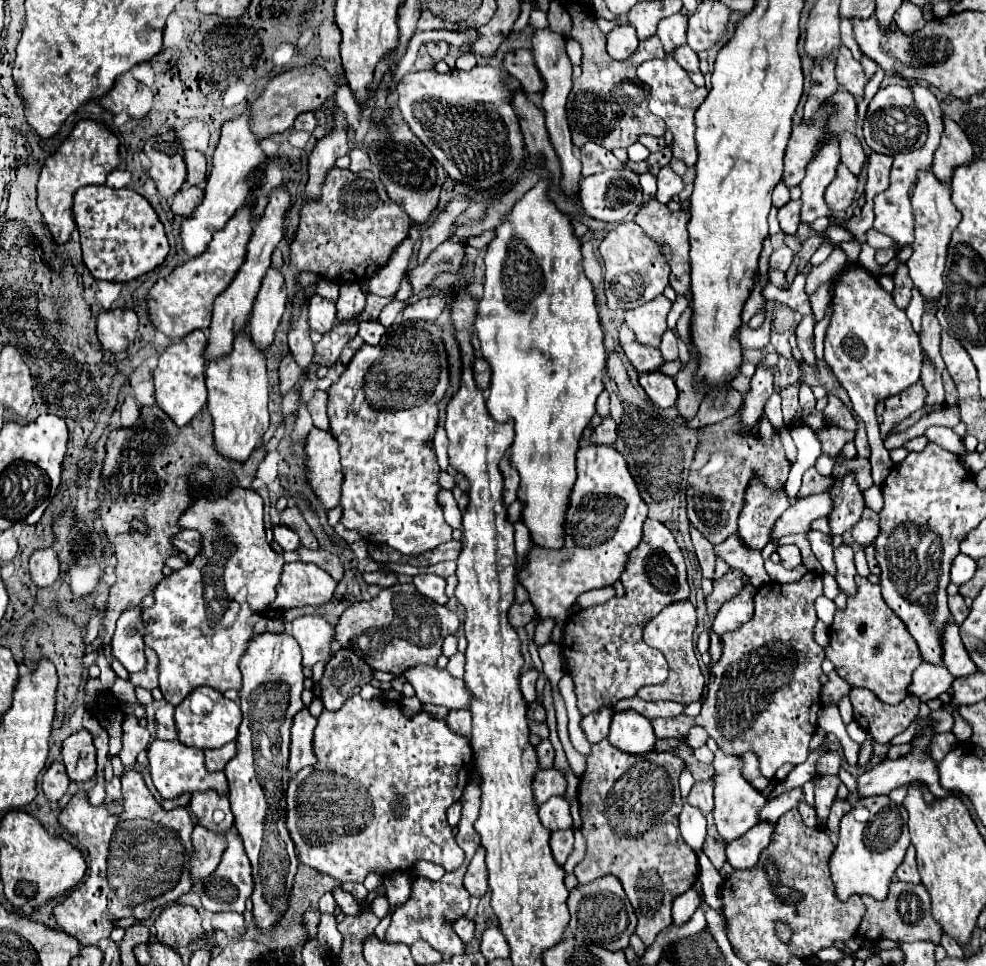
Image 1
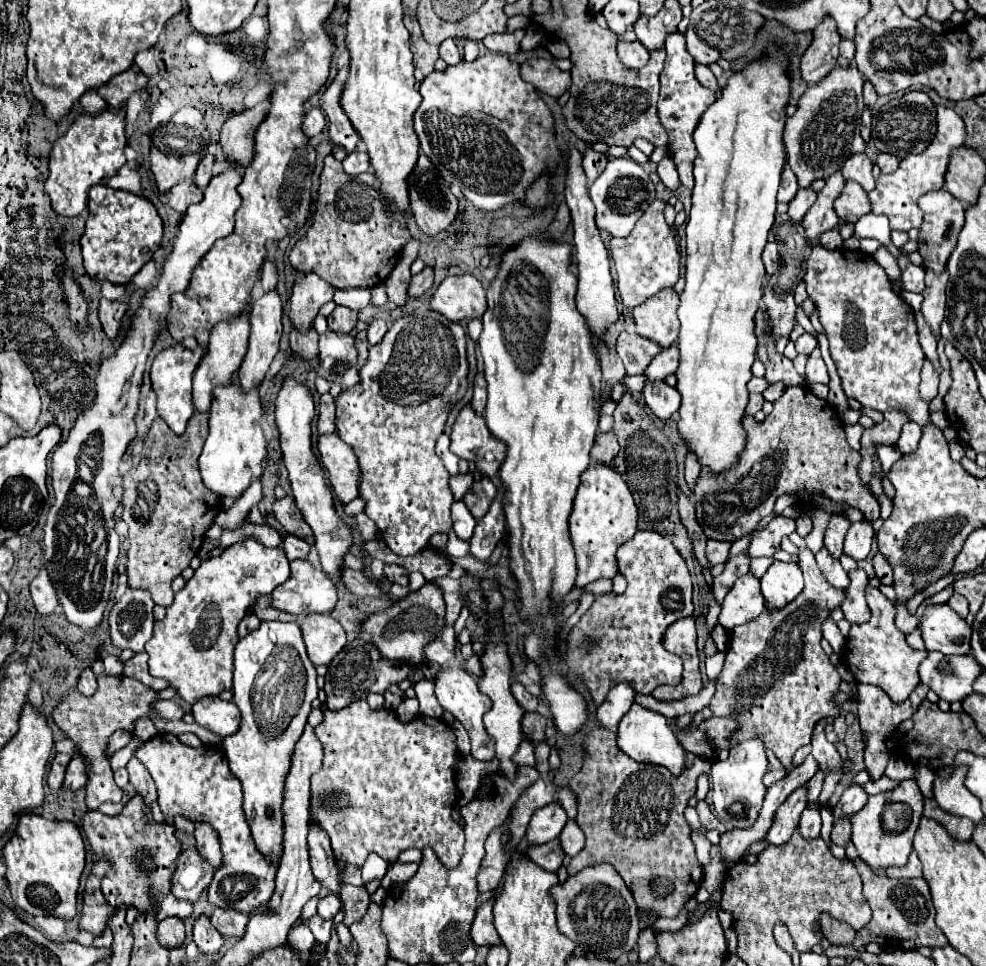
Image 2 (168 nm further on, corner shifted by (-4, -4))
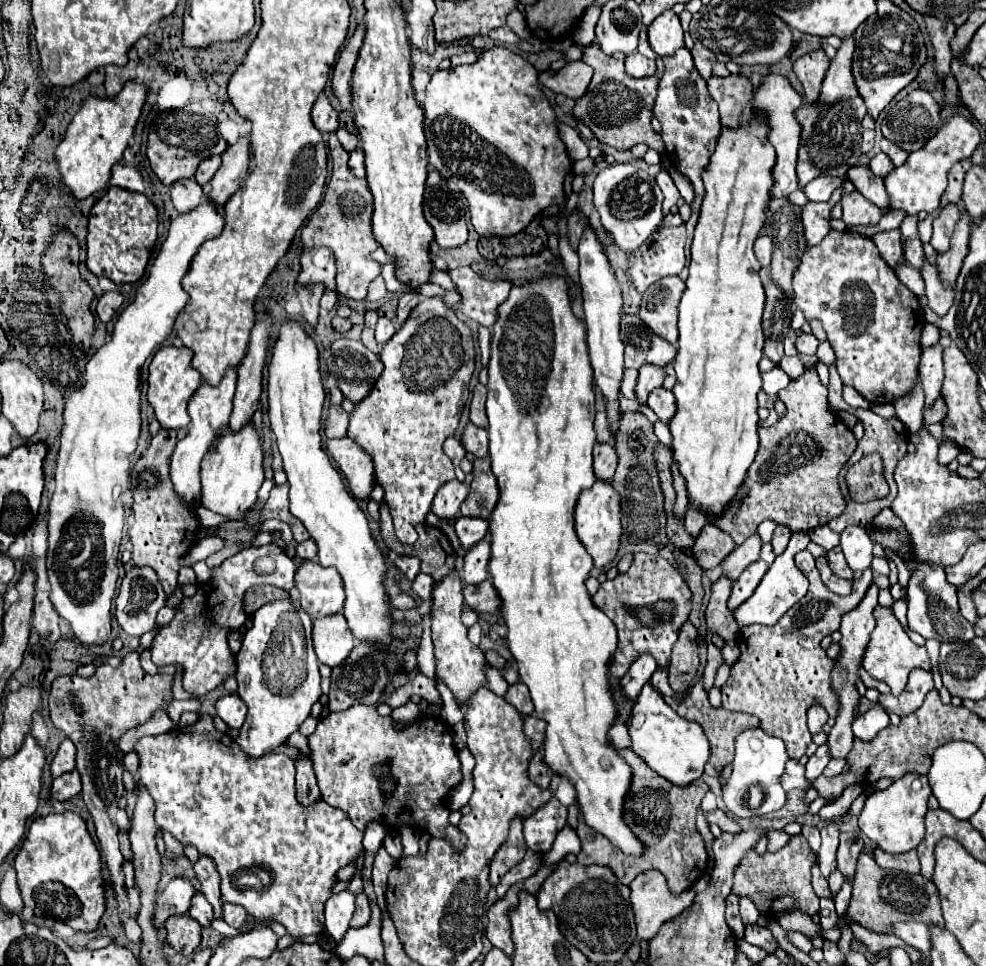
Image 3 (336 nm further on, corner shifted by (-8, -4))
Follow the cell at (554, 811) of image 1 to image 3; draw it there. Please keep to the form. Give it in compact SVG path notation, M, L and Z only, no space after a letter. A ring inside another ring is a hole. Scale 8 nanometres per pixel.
M555 796L543 804L535 814L523 820L523 836L527 848L537 854L547 854L553 846L557 832L567 824L567 806Z

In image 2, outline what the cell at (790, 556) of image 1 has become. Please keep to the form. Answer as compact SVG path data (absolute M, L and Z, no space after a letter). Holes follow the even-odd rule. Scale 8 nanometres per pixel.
M773 562L761 578L761 592L765 602L773 608L783 608L803 590L801 568L793 562Z

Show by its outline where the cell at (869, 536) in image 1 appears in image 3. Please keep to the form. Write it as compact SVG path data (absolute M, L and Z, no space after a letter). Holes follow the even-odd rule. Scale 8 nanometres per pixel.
M847 526L841 532L841 550L853 572L867 570L873 560L873 542L863 526Z

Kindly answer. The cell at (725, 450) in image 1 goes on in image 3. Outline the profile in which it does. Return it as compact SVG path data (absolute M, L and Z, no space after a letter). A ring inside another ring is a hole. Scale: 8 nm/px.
M805 368L805 372L799 378L791 380L789 386L785 386L779 392L779 398L785 402L787 414L781 420L777 420L777 424L761 428L759 454L747 472L747 480L737 492L737 498L733 500L729 510L723 516L713 518L713 524L725 530L735 540L735 544L743 544L749 536L753 536L757 532L757 526L767 518L791 528L791 532L809 532L837 518L845 510L845 500L839 492L837 474L857 448L857 440L853 432L837 418L837 414L829 410L827 388L821 384L815 368Z

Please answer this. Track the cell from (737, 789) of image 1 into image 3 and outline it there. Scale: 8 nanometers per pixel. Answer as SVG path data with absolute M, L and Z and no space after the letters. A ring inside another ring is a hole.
M751 728L751 730L745 730L743 734L739 734L735 740L735 760L731 764L733 772L727 780L727 786L723 786L723 800L725 800L727 810L731 814L735 814L737 818L753 818L753 816L767 816L767 814L783 808L787 794L781 786L781 776L785 772L787 760L789 760L789 754L785 750L785 742L781 742L781 738L767 736L761 728ZM753 784L759 784L765 792L763 802L757 808L749 806L747 790Z

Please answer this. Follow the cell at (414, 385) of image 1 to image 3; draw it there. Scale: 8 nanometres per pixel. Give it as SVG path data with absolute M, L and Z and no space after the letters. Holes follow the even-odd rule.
M441 296L423 298L419 306L413 308L411 316L401 326L401 330L389 340L389 344L383 346L381 360L384 365L381 378L373 386L369 398L355 406L349 420L347 436L361 444L361 448L371 456L375 464L375 476L377 482L385 488L385 500L389 504L399 542L413 544L417 540L415 526L425 522L437 488L455 478L453 464L449 462L449 456L443 452L443 442L455 434L461 412L467 404L467 386L475 370L471 330L445 304ZM402 370L441 370L441 374L411 374L411 378L403 378Z

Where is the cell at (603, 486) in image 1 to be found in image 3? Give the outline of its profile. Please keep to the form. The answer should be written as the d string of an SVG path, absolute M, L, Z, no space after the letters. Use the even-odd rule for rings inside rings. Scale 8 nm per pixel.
M597 480L595 486L585 490L579 496L577 508L575 508L575 528L579 534L579 540L587 548L587 552L593 556L593 562L597 568L605 568L617 554L619 540L621 540L621 498L613 490L611 484Z

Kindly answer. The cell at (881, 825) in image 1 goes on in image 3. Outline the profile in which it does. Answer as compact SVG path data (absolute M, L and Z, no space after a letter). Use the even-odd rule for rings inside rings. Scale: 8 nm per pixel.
M905 774L895 780L889 788L873 792L859 814L859 828L861 832L875 842L881 850L891 854L909 852L911 848L919 846L925 838L925 814L927 814L927 798L931 794L931 786L927 774Z

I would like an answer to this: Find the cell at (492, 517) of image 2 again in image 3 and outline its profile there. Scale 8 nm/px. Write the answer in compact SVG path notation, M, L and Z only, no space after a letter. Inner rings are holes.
M483 538L477 546L473 546L465 554L463 564L463 582L465 584L479 584L487 578L487 564L489 564L489 540Z

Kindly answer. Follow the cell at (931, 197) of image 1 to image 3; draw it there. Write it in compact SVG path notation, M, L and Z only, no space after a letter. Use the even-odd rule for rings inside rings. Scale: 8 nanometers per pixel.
M947 206L943 208L943 212L939 214L939 218L933 222L933 238L931 238L931 246L943 254L945 250L949 250L949 240L953 236L953 228L959 220L959 208L957 206Z

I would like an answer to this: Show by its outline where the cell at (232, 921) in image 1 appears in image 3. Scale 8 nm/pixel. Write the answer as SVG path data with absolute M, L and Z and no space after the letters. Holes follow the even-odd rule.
M223 902L223 920L225 920L229 926L241 928L241 926L245 924L245 920L247 920L247 912L245 912L241 906Z

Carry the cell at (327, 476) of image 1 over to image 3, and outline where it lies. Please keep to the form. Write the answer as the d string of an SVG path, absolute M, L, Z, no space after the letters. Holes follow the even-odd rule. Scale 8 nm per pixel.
M351 438L327 440L327 450L331 458L337 462L343 476L347 478L353 496L359 500L367 498L373 490L375 474L371 458L365 454L365 450L361 450L361 446Z

